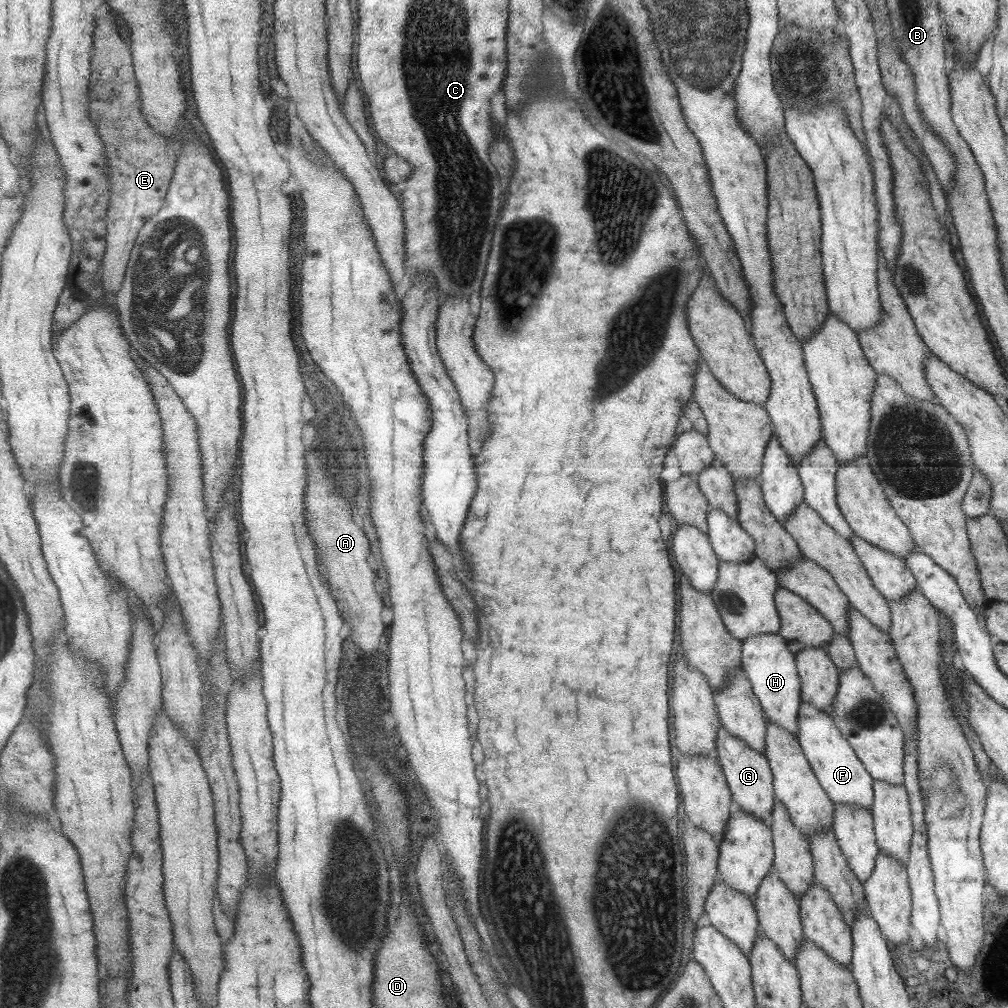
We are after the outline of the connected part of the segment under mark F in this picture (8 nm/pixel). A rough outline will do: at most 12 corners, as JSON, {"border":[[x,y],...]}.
{"border":[[798,708],[796,737],[836,804],[871,810],[874,779],[830,712]]}

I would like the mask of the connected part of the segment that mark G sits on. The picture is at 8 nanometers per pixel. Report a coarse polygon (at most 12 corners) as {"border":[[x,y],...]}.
{"border":[[724,726],[716,758],[734,802],[769,821],[773,772],[766,755]]}

